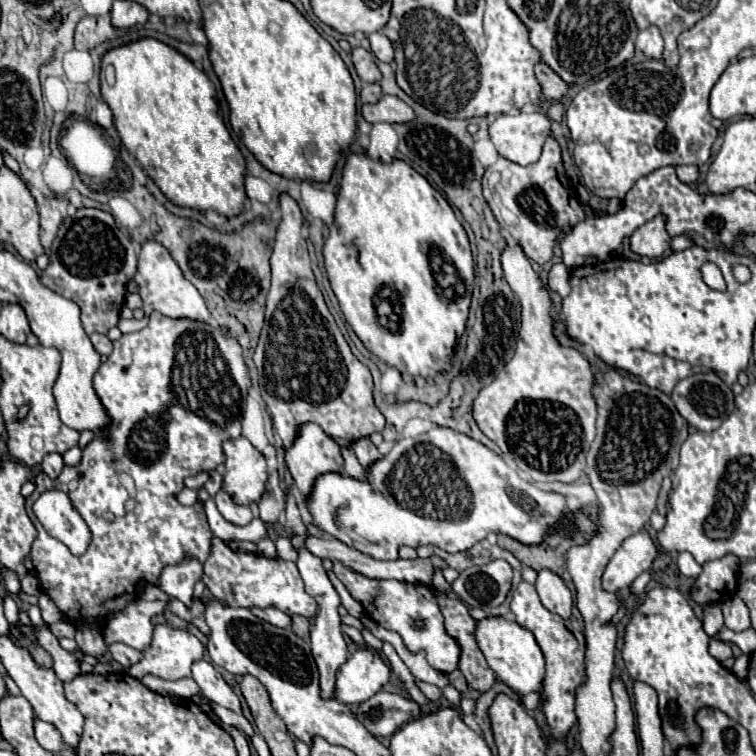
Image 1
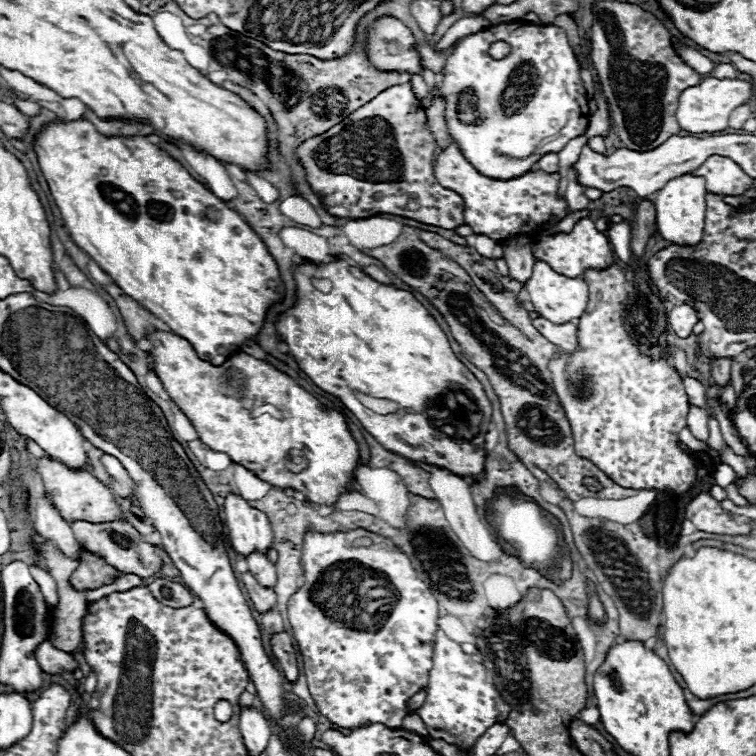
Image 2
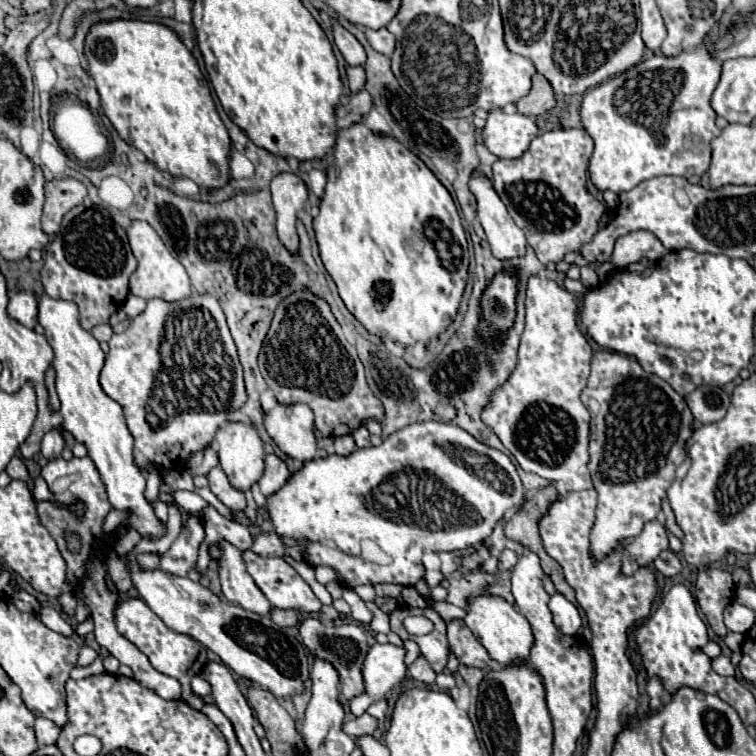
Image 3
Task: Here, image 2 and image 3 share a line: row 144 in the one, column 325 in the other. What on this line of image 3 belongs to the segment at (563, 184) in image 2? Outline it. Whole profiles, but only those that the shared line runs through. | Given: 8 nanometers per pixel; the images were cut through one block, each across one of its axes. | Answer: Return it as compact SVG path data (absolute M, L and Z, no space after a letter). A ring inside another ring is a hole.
M316 566L314 570L316 570L316 580L318 580L320 584L332 582L332 580L340 580L338 572L336 572L334 568L330 568L330 566Z

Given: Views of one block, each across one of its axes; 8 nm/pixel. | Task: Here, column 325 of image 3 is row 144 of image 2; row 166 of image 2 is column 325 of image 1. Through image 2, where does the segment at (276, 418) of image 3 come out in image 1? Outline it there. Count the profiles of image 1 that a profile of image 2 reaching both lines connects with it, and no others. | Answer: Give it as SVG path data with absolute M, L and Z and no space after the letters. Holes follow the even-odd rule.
M304 424L296 442L286 450L286 464L302 498L310 496L318 476L344 472L340 444L336 444L318 424Z

